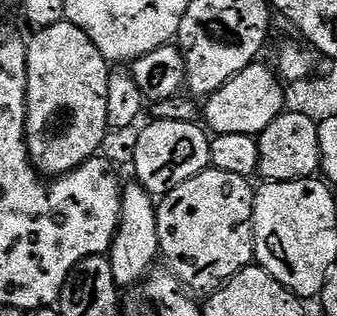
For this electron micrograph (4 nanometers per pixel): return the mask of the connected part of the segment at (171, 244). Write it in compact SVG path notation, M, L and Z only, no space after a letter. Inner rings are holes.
M213 167L200 175L180 183L157 202L158 248L161 260L166 260L165 268L173 273L191 294L209 295L231 281L241 269L249 269L255 264L254 256L254 195L255 186L251 178L231 175Z

